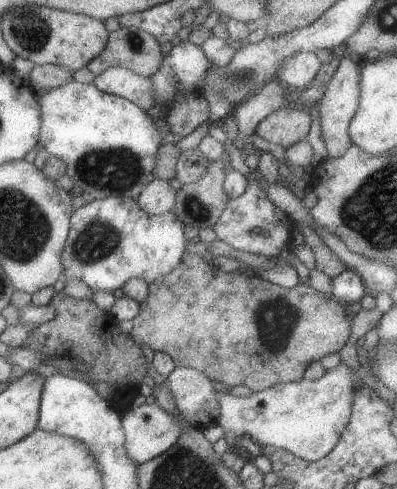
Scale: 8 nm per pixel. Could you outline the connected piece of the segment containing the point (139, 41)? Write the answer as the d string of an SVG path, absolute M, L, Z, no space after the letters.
M133 26L118 27L107 33L107 43L102 52L86 64L94 76L106 68L120 67L149 77L162 62L161 47L150 34Z

